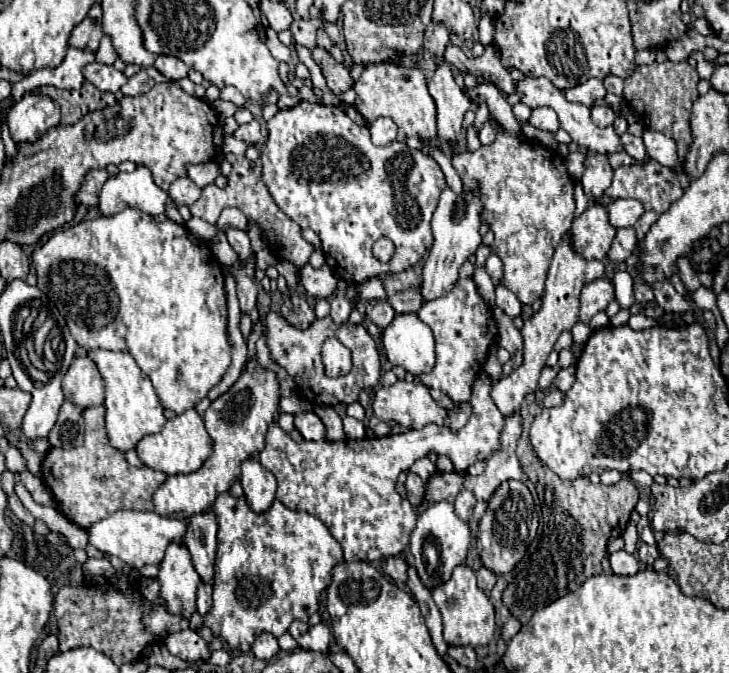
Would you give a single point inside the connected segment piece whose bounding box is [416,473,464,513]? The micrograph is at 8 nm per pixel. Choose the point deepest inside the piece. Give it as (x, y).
(442, 486)

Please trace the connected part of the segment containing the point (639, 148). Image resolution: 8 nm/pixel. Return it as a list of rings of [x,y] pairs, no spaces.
[[[624,133],[622,135],[622,145],[624,145],[624,151],[628,155],[632,155],[634,159],[644,159],[646,157],[646,147],[644,147],[644,141],[640,137]]]

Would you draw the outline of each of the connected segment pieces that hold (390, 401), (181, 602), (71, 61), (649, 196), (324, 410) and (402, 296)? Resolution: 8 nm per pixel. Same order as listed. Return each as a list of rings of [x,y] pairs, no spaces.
[[[398,381],[396,385],[392,387],[382,387],[380,391],[376,391],[374,395],[374,415],[382,421],[389,421],[388,426],[394,427],[396,423],[404,425],[404,427],[410,427],[410,429],[424,429],[426,425],[430,423],[436,423],[436,425],[444,425],[448,429],[452,429],[454,433],[458,433],[470,419],[470,413],[472,413],[472,407],[470,403],[460,403],[454,411],[446,411],[444,407],[440,407],[432,397],[430,397],[430,391],[426,389],[426,385],[422,383],[410,383],[410,381]]]
[[[172,541],[168,545],[164,561],[160,563],[158,581],[162,585],[166,609],[170,613],[190,617],[196,609],[196,587],[200,583],[200,575],[192,565],[190,551],[182,543]]]
[[[69,47],[62,65],[54,69],[40,69],[30,73],[30,77],[24,77],[22,81],[12,85],[10,95],[16,103],[22,99],[22,93],[34,91],[44,85],[54,85],[58,89],[78,89],[84,82],[82,68],[90,61],[95,61],[95,53]]]
[[[646,163],[646,165],[632,165],[632,167],[618,167],[614,171],[614,179],[612,179],[612,185],[604,191],[608,197],[614,197],[614,199],[620,199],[620,197],[632,197],[632,199],[638,199],[644,203],[646,211],[642,215],[642,219],[638,219],[636,223],[636,233],[638,233],[638,241],[642,241],[642,235],[646,235],[646,231],[650,229],[650,225],[664,213],[670,209],[670,205],[674,201],[678,201],[682,195],[684,195],[684,189],[678,181],[678,175],[668,169],[668,167],[662,167],[660,163]]]
[[[314,407],[314,413],[322,419],[324,427],[326,427],[326,439],[328,441],[340,441],[344,439],[344,431],[342,431],[342,419],[340,415],[334,411],[334,407]]]
[[[420,285],[400,291],[400,293],[394,293],[388,299],[388,303],[394,307],[396,313],[416,313],[418,307],[424,303],[424,297],[420,293]]]

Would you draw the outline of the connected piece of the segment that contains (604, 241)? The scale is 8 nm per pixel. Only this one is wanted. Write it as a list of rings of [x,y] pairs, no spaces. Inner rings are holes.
[[[596,203],[574,219],[570,233],[572,233],[572,245],[582,257],[600,261],[606,257],[614,241],[616,229],[608,221],[608,209]]]

